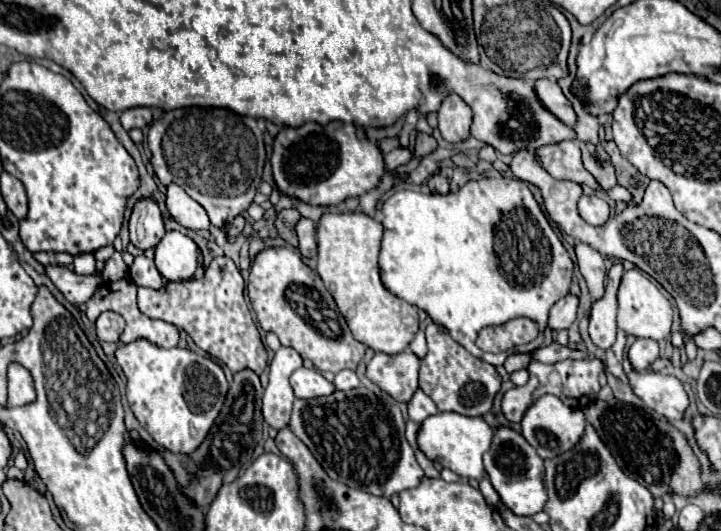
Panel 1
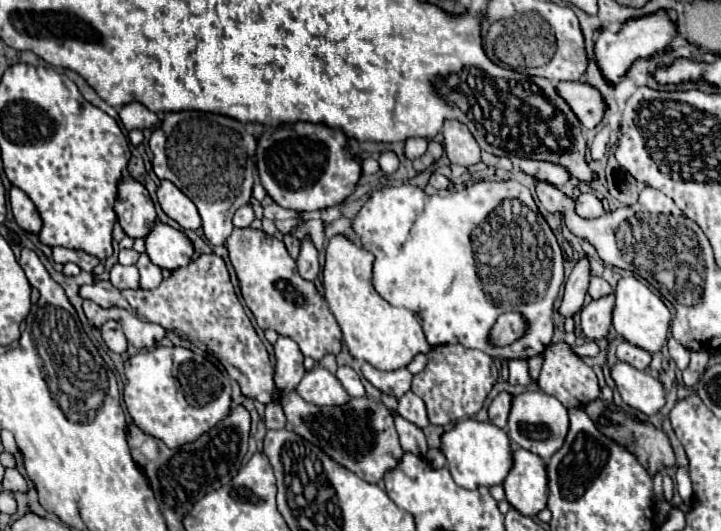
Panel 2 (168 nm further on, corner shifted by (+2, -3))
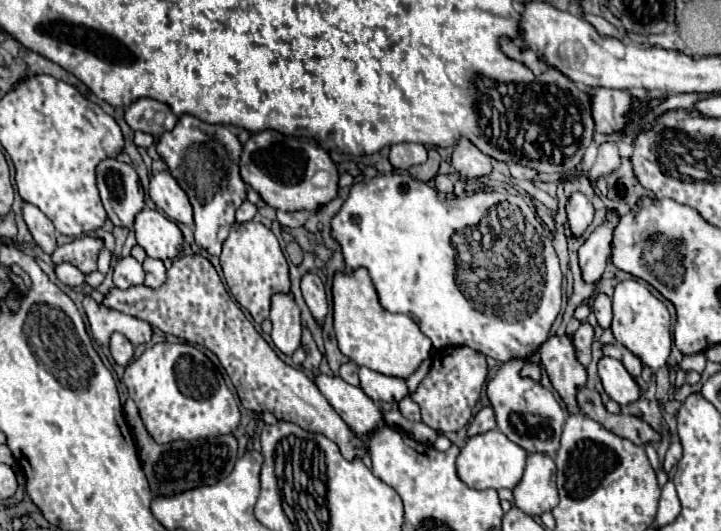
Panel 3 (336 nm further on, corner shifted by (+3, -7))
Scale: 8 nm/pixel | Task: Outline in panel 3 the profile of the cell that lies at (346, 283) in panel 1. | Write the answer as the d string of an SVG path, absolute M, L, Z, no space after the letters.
M365 268L335 272L333 276L333 328L339 350L359 366L367 366L385 376L407 378L417 366L429 358L431 340L419 330L409 314L387 312L373 288Z

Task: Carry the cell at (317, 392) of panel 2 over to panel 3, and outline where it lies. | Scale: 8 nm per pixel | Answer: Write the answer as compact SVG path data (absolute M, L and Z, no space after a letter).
M317 374L315 384L331 408L359 434L367 434L383 422L379 406L365 396L361 388L355 388L339 376Z

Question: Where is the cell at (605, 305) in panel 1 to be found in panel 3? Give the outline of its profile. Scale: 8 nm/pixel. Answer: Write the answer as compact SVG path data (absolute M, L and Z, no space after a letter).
M583 322L579 326L579 330L575 332L573 342L575 342L575 348L577 348L577 358L583 366L587 366L589 360L591 360L591 342L593 342L593 338L595 338L595 328L589 322Z

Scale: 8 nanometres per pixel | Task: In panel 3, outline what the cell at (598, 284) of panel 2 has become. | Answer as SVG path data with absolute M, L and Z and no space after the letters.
M597 292L593 296L593 312L597 316L599 326L609 328L611 326L611 298L603 292Z

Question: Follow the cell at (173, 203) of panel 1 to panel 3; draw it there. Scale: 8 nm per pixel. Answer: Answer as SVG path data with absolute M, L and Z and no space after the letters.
M161 172L161 174L151 176L149 196L155 202L155 206L167 214L167 218L181 222L181 224L189 226L191 230L195 228L193 208L189 204L189 198L179 188L179 184L173 180L173 176L169 172Z

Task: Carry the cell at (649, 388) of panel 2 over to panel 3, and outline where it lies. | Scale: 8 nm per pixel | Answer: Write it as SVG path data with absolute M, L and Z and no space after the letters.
M601 358L599 376L601 376L605 392L621 406L629 406L637 402L643 394L641 386L635 382L635 378L625 370L625 366L619 360Z

